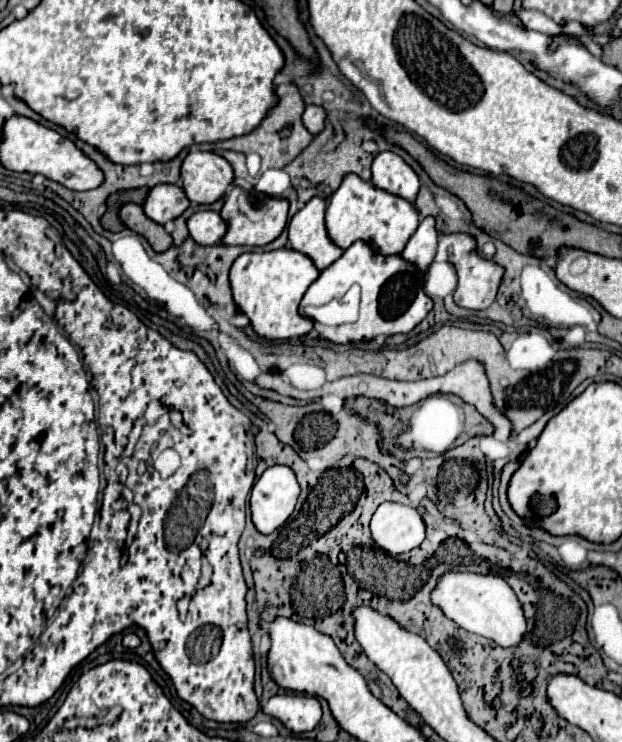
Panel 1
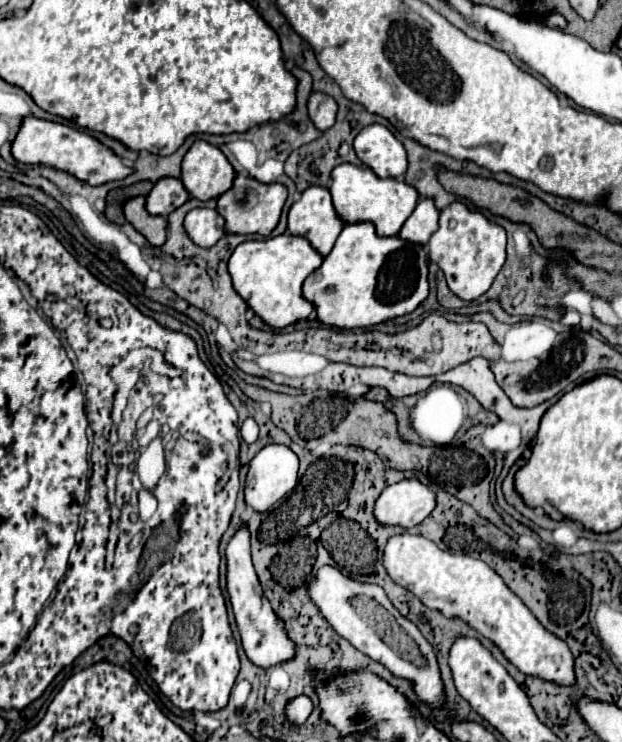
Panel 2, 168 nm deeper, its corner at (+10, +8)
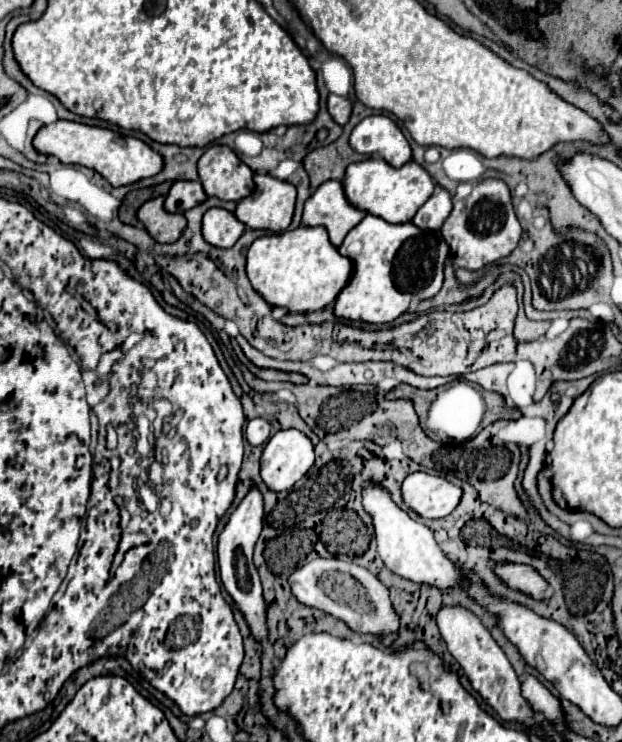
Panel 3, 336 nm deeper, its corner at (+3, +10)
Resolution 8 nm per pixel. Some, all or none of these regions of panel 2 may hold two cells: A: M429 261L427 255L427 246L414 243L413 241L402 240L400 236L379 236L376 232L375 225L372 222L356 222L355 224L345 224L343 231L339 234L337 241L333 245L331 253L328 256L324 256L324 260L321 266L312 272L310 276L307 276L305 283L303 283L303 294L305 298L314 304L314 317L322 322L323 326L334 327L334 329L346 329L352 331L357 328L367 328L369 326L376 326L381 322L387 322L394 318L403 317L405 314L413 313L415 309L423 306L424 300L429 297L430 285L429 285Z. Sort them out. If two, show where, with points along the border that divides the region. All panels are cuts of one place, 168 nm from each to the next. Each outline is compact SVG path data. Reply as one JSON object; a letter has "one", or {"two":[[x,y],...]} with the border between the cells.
{"A":"one"}

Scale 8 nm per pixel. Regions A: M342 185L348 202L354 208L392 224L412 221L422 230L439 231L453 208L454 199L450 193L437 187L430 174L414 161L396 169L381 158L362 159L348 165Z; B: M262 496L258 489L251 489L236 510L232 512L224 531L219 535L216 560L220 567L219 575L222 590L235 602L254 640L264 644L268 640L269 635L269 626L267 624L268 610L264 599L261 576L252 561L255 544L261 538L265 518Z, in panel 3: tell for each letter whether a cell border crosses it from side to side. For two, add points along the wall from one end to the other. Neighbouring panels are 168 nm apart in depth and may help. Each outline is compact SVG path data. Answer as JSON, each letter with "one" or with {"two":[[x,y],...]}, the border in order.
{"A":{"two":[[436,186],[415,212],[412,220]]},"B":"one"}

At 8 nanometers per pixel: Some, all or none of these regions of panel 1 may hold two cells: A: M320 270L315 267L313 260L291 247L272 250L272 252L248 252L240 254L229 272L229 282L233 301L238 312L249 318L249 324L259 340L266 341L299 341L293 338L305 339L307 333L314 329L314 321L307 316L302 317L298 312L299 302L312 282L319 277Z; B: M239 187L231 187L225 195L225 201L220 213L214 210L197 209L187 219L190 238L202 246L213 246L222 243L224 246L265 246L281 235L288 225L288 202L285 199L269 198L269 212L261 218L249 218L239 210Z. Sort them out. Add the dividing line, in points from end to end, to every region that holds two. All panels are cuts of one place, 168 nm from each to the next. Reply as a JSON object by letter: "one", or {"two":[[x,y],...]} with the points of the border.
{"A":"one","B":{"two":[[220,213],[227,223],[226,231],[221,238],[222,242]]}}

